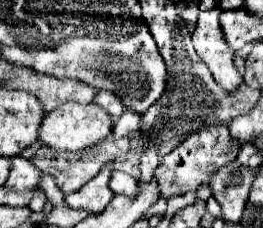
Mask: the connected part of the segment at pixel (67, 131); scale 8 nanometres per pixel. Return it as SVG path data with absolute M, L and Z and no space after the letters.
M66 102L44 116L38 130L38 142L54 152L60 152L60 150L78 152L88 146L94 146L96 142L104 140L110 134L112 134L112 118L108 118L98 106L92 106L92 104L80 106L74 102Z

